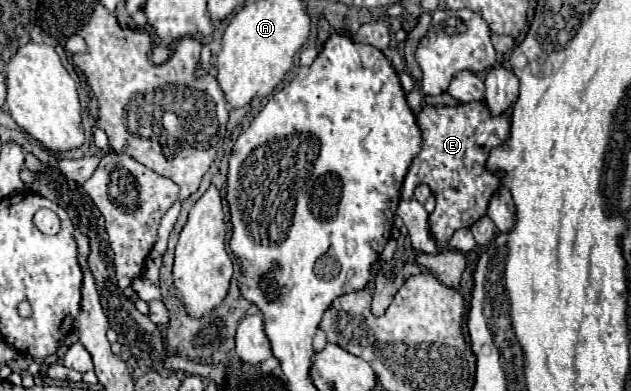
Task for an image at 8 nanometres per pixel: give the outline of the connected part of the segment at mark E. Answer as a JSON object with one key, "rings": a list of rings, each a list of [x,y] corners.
{"rings":[[[471,101],[459,103],[455,107],[425,105],[417,113],[417,125],[423,131],[423,147],[404,179],[400,199],[412,199],[415,188],[421,183],[431,187],[437,205],[429,215],[429,227],[433,239],[445,245],[457,229],[471,227],[487,213],[489,199],[499,187],[499,175],[489,173],[483,165],[489,157],[489,151],[507,141],[509,117],[507,113],[491,115],[483,101]]]}

